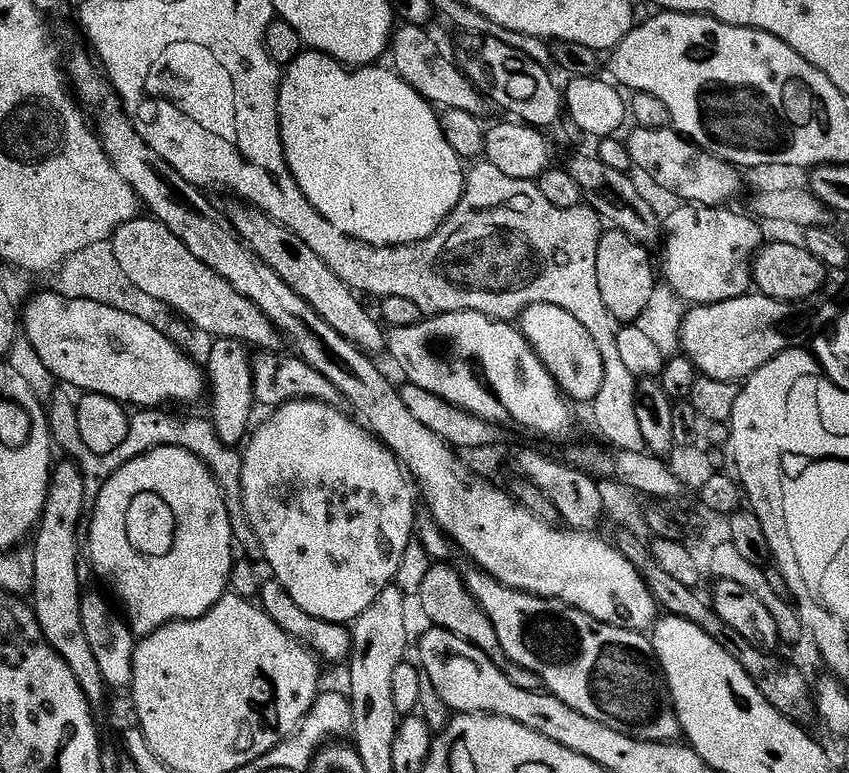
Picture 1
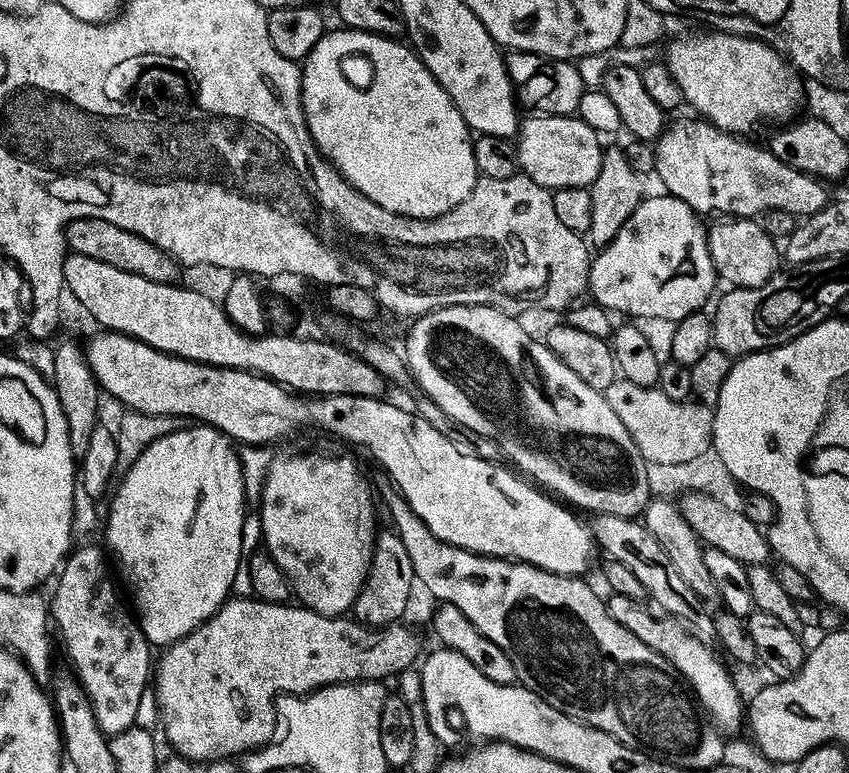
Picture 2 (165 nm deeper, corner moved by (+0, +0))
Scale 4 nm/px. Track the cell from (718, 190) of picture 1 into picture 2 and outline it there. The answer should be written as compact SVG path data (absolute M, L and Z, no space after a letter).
M688 116L671 119L654 142L654 174L669 195L681 198L699 215L718 212L720 216L753 219L770 209L780 209L798 218L807 218L829 203L830 195L823 181L787 166L763 145L751 145L744 141L747 139L723 132L701 117Z

